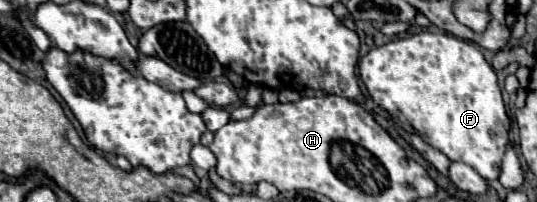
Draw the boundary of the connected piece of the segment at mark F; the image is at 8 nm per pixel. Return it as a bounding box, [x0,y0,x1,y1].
[359,29,511,181]

